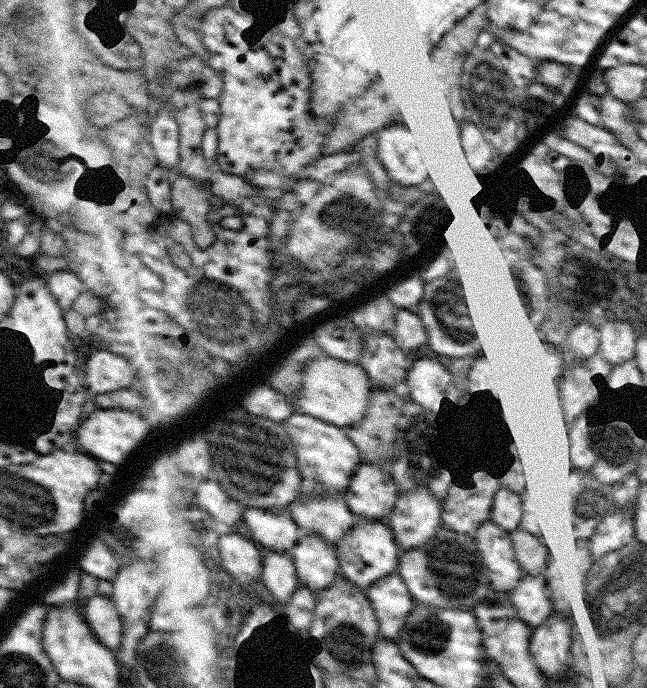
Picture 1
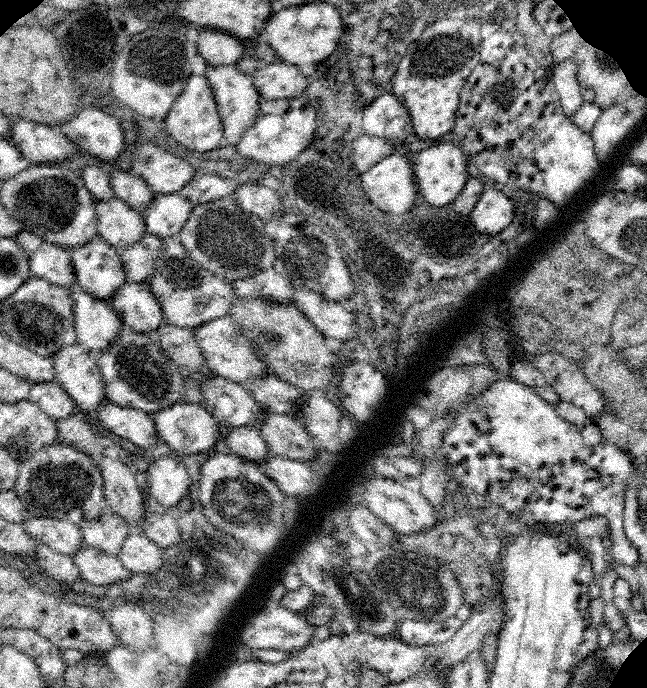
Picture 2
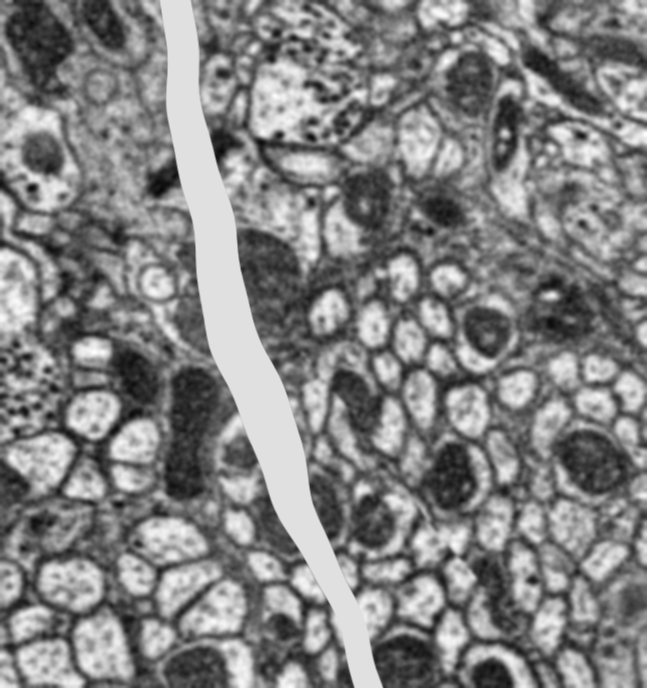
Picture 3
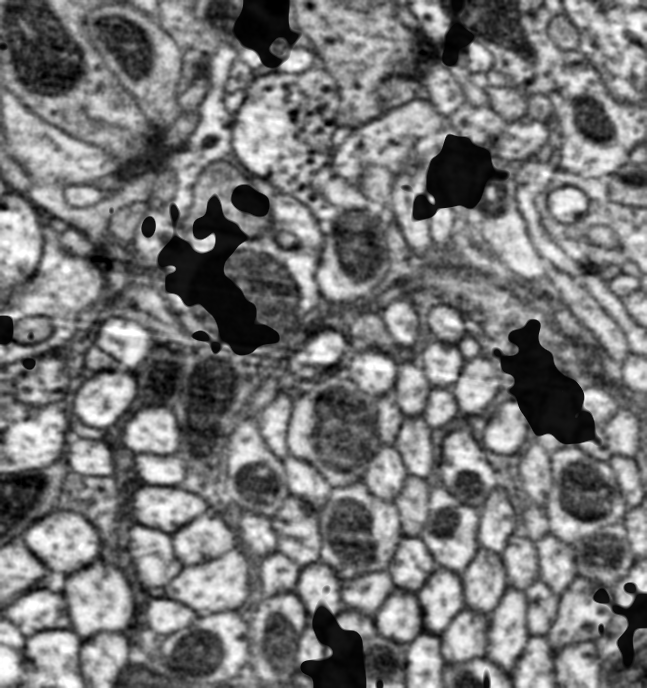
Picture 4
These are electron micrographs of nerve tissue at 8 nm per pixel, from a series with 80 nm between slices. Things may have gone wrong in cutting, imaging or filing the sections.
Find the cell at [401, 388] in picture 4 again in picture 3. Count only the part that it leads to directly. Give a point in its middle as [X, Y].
[410, 341]

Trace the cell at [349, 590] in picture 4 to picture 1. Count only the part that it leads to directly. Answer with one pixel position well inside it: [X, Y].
[332, 517]

